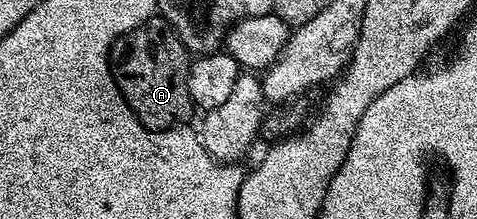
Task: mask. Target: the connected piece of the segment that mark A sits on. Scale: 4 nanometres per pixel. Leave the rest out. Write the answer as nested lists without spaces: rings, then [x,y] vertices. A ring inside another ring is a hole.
[[[152,18],[140,28],[115,41],[109,57],[115,73],[115,84],[127,99],[127,105],[135,111],[135,117],[147,128],[164,132],[167,128],[178,128],[188,123],[187,119],[197,112],[189,94],[189,70],[192,57],[186,46],[179,41],[171,25],[159,18]]]

